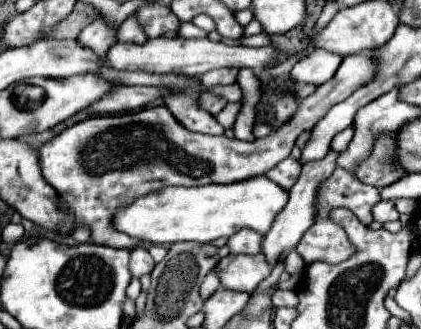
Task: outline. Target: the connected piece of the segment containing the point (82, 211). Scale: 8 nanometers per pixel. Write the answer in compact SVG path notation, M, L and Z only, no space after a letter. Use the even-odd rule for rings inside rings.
M358 53L346 57L336 75L320 85L310 97L302 99L286 123L272 135L252 143L228 139L226 135L210 137L190 133L174 123L174 117L170 117L170 111L164 105L114 117L90 117L68 127L40 147L42 175L74 211L76 225L90 225L94 243L132 249L138 241L130 241L124 233L114 233L114 229L110 229L110 217L118 205L166 185L192 187L206 183L234 183L264 175L290 155L294 141L302 131L310 131L332 105L348 99L358 87L374 81L376 73L378 63L372 55Z

